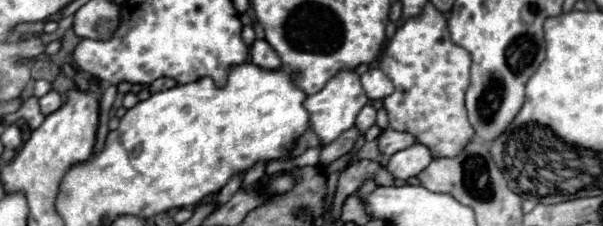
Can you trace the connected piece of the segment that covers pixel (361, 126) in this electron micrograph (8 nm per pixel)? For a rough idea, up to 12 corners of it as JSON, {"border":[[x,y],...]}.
{"border":[[362,107],[356,117],[356,129],[366,133],[376,123],[376,109]]}

